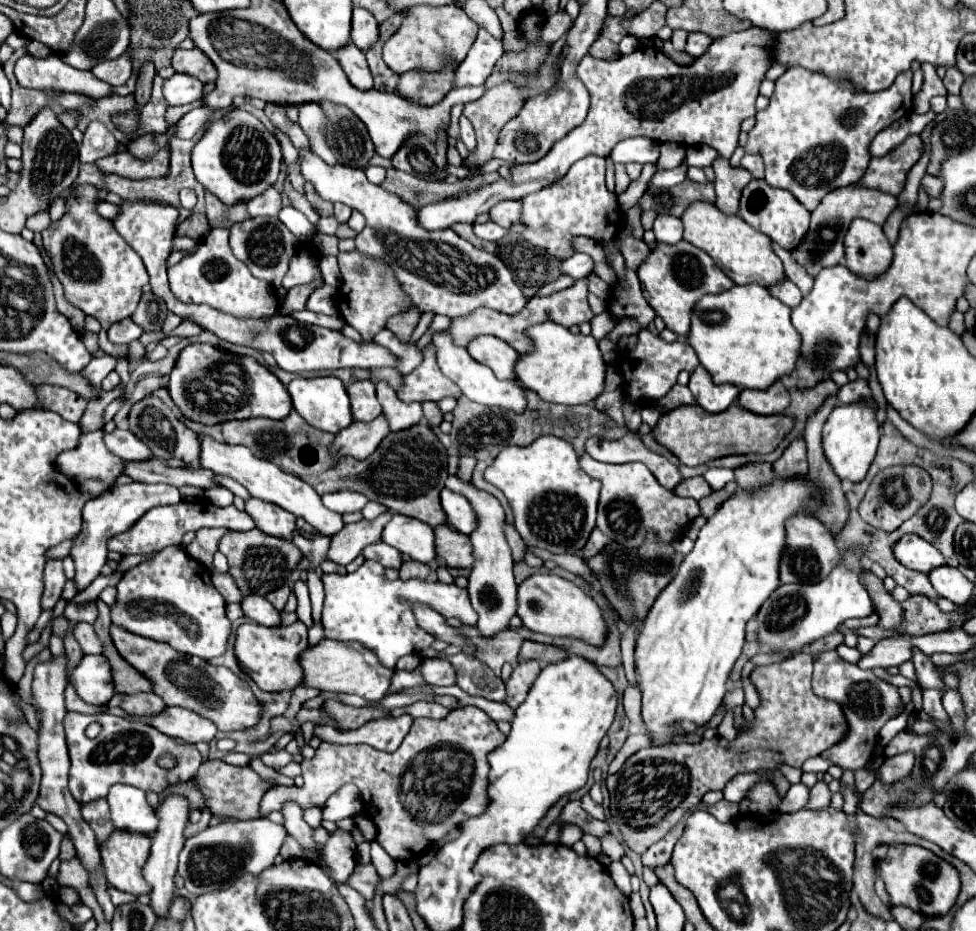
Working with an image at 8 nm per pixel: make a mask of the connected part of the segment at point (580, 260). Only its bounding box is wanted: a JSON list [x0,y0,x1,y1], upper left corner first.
[562,252,594,280]

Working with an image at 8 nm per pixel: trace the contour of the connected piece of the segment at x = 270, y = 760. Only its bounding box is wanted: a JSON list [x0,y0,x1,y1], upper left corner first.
[260,750,292,768]

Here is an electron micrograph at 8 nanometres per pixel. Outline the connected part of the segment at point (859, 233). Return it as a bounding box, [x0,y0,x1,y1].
[844,218,892,278]

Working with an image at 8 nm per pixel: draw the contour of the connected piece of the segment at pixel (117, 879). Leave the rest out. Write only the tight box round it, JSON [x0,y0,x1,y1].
[100,830,150,896]

